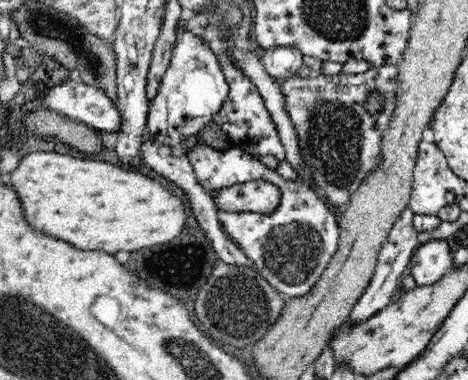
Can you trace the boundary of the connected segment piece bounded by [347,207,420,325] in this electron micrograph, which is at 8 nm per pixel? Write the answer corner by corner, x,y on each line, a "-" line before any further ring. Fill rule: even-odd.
407,207
402,210
398,220
394,222
377,256
378,260
373,277
365,291
359,296
359,301
353,306
352,312
347,319
348,323
354,323
355,325
360,321
369,319
373,314
384,310
394,300
394,288
396,288
398,280
408,272
411,258
420,245
416,239
418,231
412,225
412,217
414,215

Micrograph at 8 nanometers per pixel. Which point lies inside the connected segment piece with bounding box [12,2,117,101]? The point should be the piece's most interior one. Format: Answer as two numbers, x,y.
63,39

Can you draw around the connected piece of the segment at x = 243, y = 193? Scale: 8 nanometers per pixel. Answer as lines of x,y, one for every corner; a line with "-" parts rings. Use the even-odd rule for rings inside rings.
248,180
218,189
213,194
213,201
224,212
271,213
280,204
280,191
267,180

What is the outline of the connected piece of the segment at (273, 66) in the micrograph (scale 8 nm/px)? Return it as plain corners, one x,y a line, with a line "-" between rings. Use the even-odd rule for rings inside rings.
281,46
265,49
261,61
268,74
280,80
298,72
298,68
302,66
302,56
303,54
296,47

